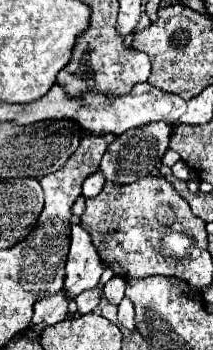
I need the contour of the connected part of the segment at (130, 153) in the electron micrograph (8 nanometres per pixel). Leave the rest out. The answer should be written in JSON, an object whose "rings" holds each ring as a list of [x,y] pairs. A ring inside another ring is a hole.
{"rings":[[[149,122],[117,136],[101,160],[101,172],[105,174],[105,180],[111,180],[115,184],[131,184],[151,174],[161,164],[163,154],[169,148],[169,138],[173,134],[173,128],[175,126],[169,122]]]}

